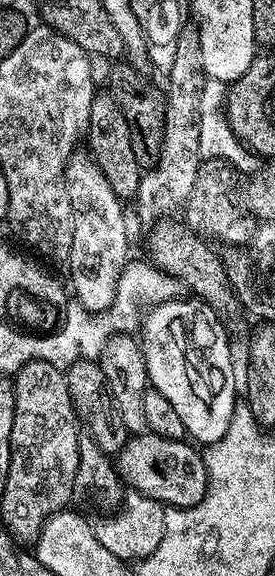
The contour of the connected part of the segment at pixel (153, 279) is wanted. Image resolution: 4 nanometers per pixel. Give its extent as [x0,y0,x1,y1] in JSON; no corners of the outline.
[61,259,188,359]

